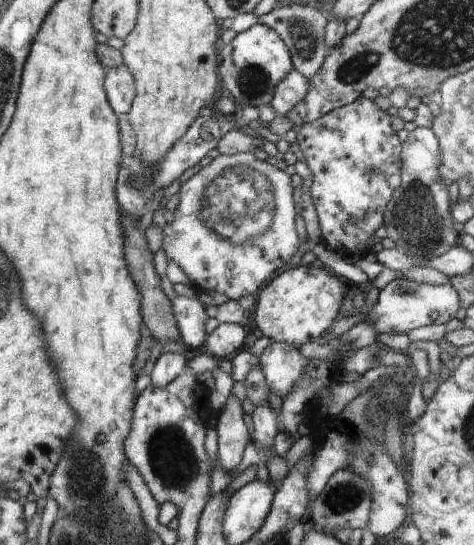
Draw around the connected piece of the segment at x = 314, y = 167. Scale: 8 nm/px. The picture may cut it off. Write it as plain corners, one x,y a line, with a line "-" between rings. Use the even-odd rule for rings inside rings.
361,96
353,103
334,109
318,120
303,124
297,132
296,142
305,154
310,172
313,172
310,192
318,216
321,238
345,259
350,258
351,252
358,246
366,249
367,240
371,236
374,238
374,231
383,226
384,209
401,183
402,163
399,156
402,143
390,125
390,117
385,110
376,107
374,101
-
350,218
356,218
358,224
352,226
348,222

